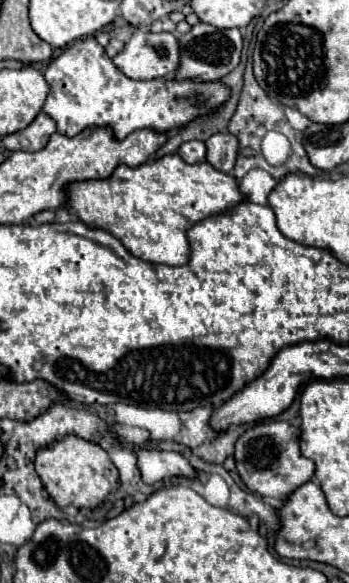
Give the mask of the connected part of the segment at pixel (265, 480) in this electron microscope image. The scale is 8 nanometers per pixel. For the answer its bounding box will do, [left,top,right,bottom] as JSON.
[235,420,315,500]

